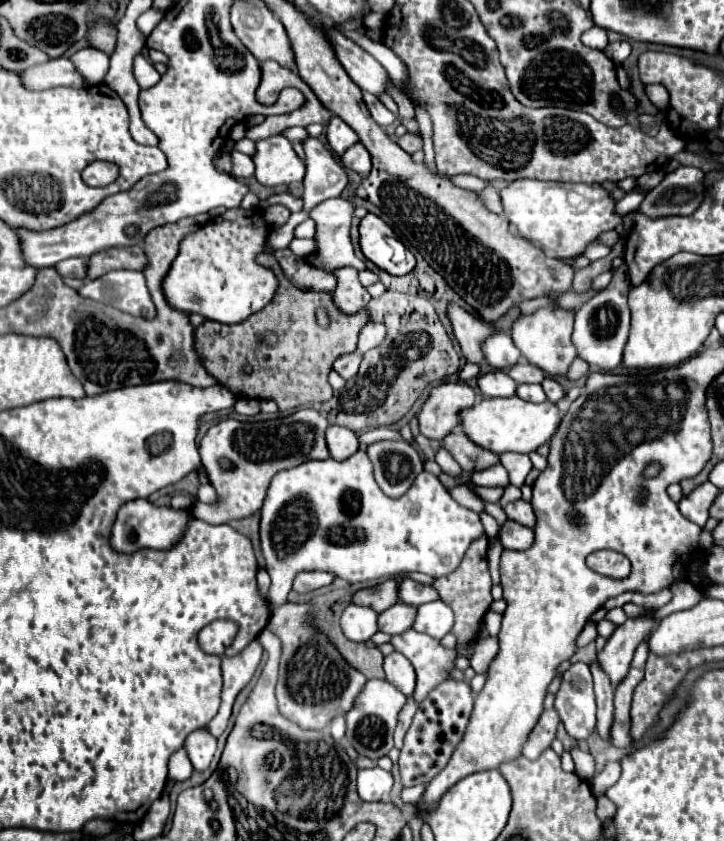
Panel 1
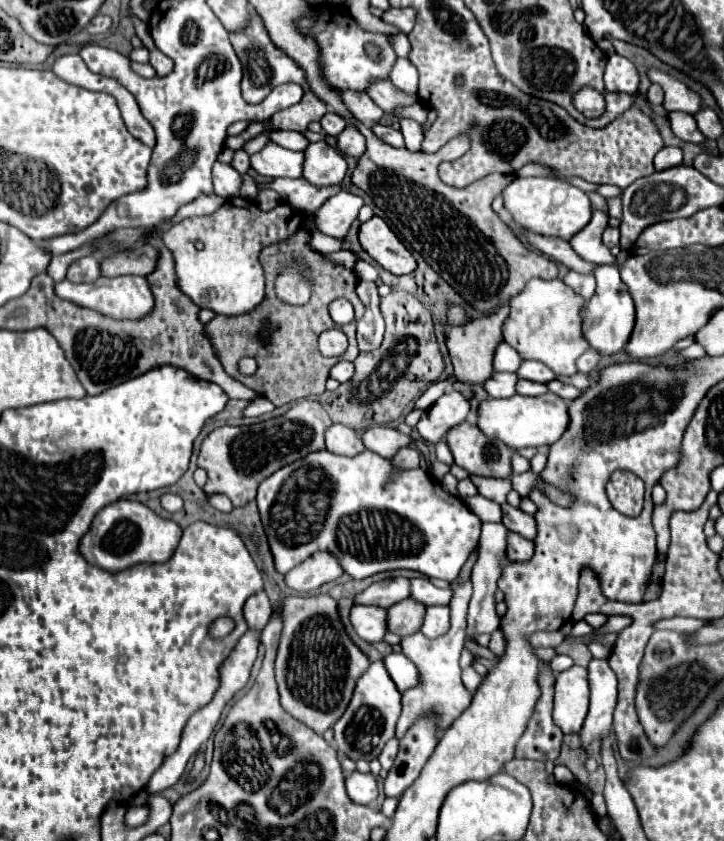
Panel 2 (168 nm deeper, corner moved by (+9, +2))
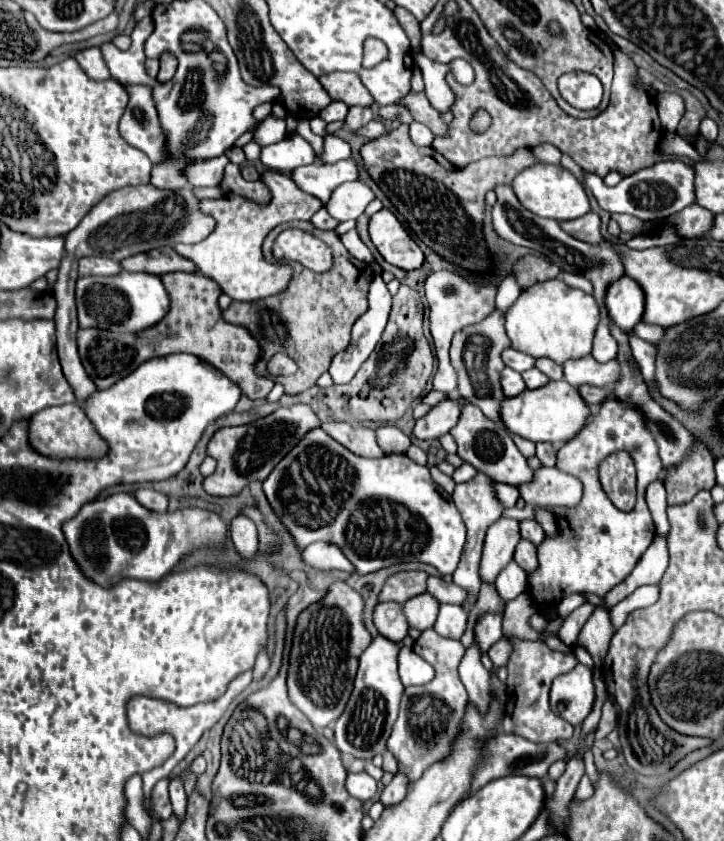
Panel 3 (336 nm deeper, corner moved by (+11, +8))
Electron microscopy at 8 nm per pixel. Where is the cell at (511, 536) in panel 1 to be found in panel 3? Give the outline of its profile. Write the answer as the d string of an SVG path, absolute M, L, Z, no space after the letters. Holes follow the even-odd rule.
M521 540L515 548L515 556L513 560L525 570L525 572L535 572L537 570L537 548L527 542L527 540Z

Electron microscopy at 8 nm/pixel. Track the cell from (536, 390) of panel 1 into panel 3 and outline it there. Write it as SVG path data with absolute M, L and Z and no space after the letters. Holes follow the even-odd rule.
M531 368L531 370L523 372L521 376L523 376L527 388L541 388L541 386L545 386L549 382L549 378L543 372L539 372L537 368Z

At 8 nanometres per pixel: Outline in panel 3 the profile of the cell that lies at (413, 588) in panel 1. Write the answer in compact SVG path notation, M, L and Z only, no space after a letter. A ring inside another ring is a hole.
M431 576L427 580L427 592L433 594L441 604L463 604L467 602L467 590L459 590L453 582L445 582L443 578Z

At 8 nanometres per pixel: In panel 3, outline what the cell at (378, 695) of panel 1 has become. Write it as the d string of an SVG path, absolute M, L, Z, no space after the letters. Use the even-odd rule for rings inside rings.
M377 634L367 646L367 650L359 656L359 670L353 694L347 702L345 712L335 722L335 746L343 754L351 754L361 760L371 760L373 756L385 752L385 744L397 718L399 700L403 694L403 684L397 674L397 654L399 646Z

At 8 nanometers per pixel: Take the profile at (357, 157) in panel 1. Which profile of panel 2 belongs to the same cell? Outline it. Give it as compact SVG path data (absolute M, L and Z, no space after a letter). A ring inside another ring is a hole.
M347 126L341 136L337 136L337 148L345 154L345 156L351 156L351 158L361 158L363 152L365 152L365 138L363 134L353 128L353 126Z

